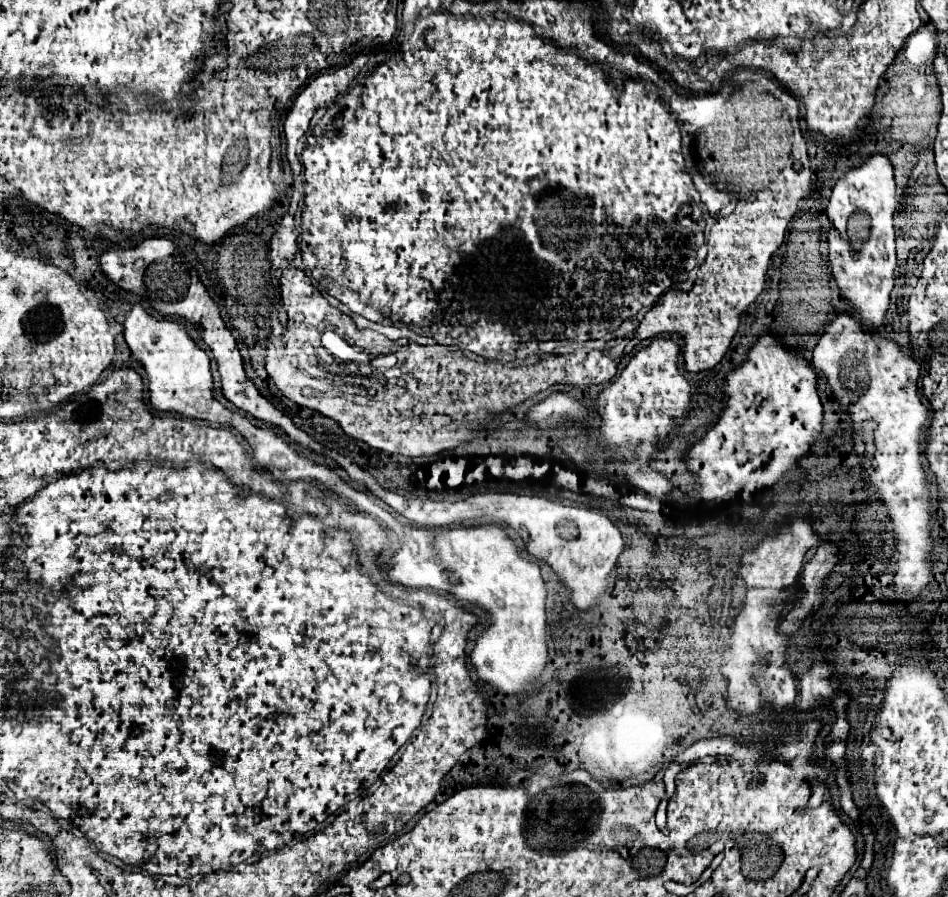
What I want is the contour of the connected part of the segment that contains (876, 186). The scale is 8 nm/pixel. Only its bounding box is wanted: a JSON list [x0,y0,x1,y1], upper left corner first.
[826,154,894,330]

